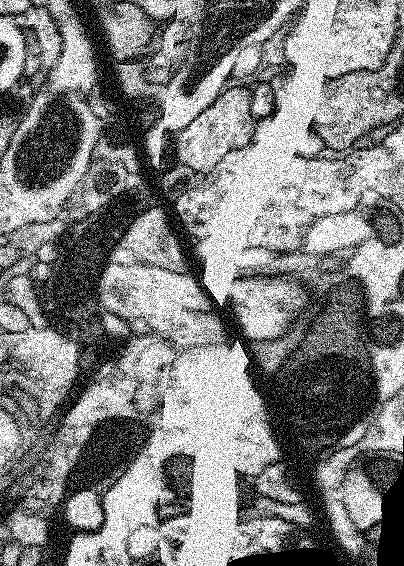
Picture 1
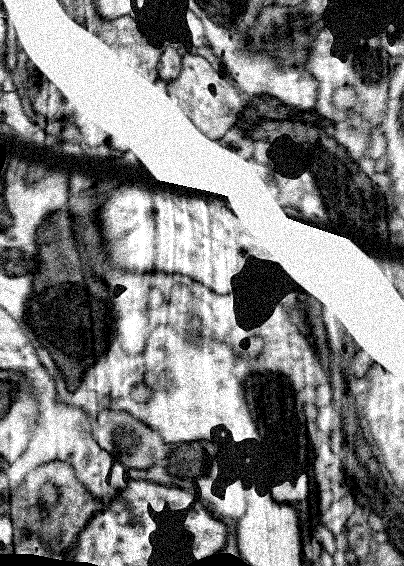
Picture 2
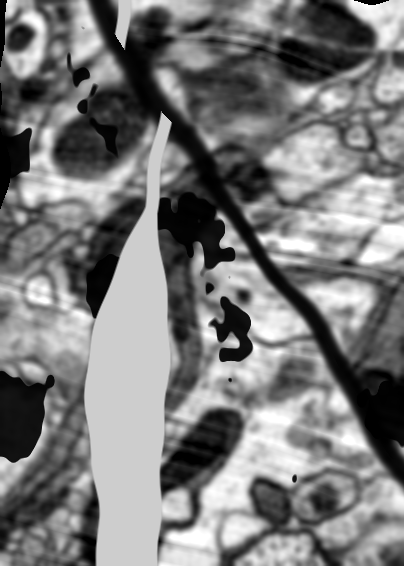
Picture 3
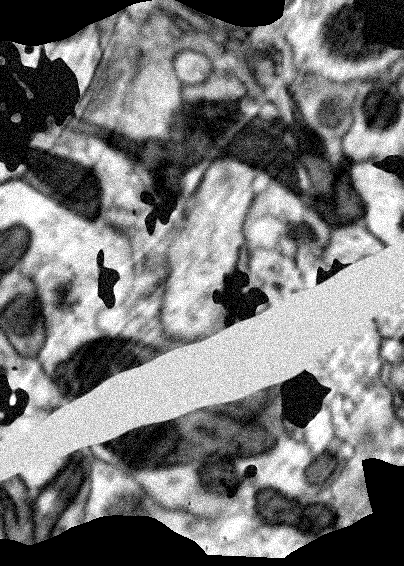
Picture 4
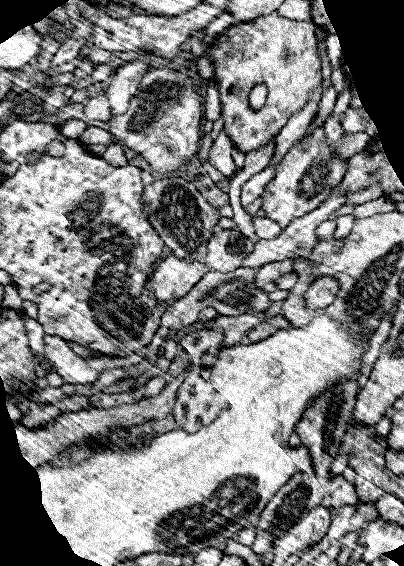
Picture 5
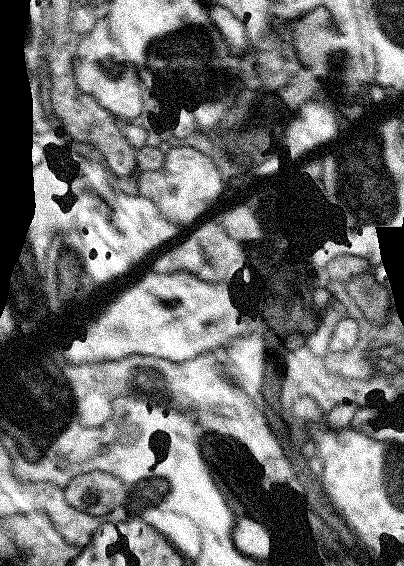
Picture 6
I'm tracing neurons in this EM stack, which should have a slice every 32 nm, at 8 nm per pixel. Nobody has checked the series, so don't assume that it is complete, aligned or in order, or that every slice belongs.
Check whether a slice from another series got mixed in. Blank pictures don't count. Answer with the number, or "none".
5

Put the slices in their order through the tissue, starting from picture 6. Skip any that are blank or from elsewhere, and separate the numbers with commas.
6, 3, 2, 1, 4

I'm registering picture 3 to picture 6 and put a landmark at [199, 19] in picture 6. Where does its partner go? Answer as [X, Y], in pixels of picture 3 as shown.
[328, 0]

